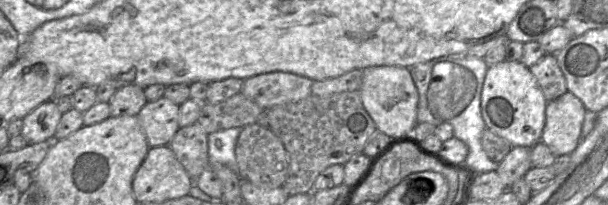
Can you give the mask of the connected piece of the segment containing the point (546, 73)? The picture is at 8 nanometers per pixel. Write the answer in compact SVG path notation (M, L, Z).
M546 54L531 66L530 70L548 102L554 101L568 92L566 78L556 55Z

